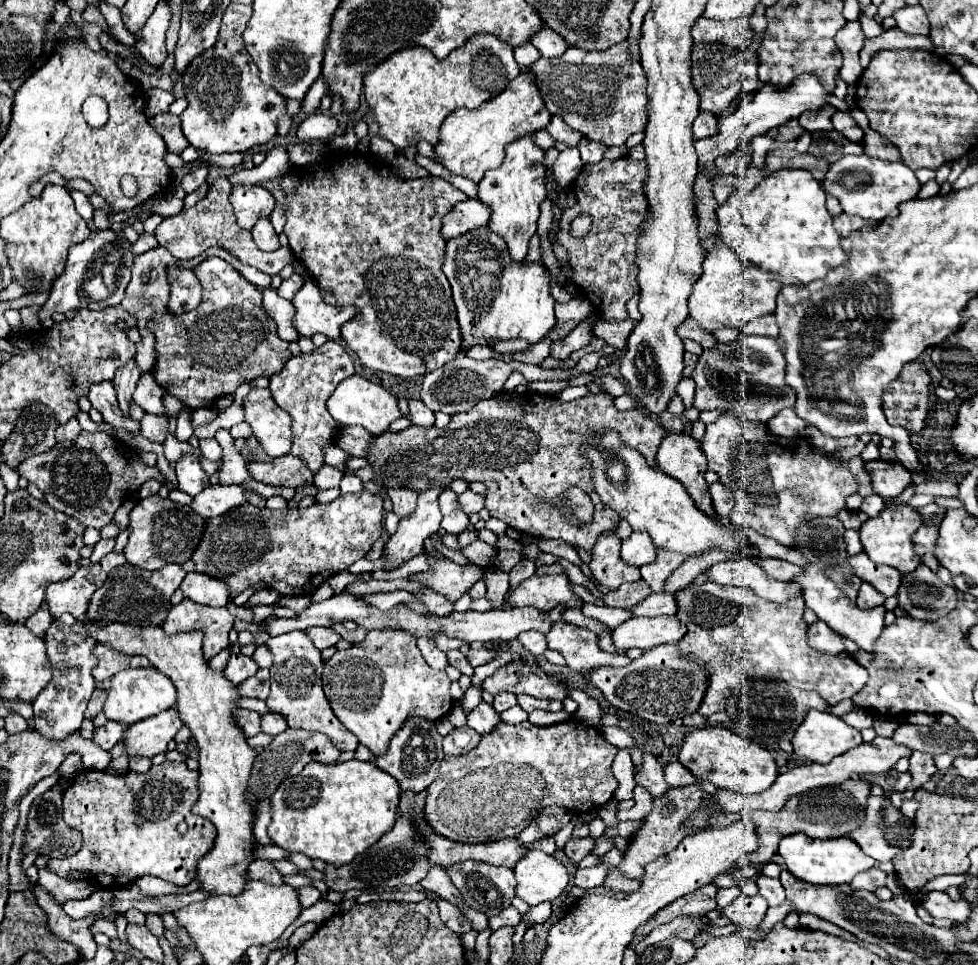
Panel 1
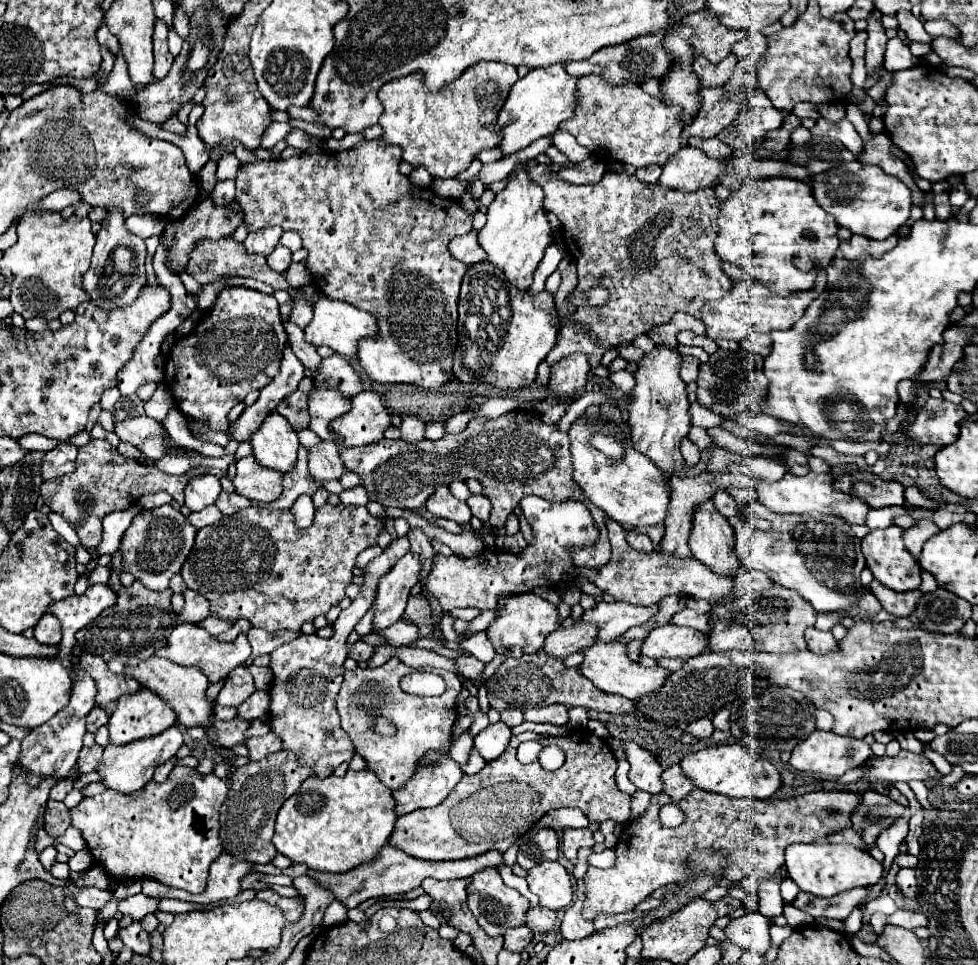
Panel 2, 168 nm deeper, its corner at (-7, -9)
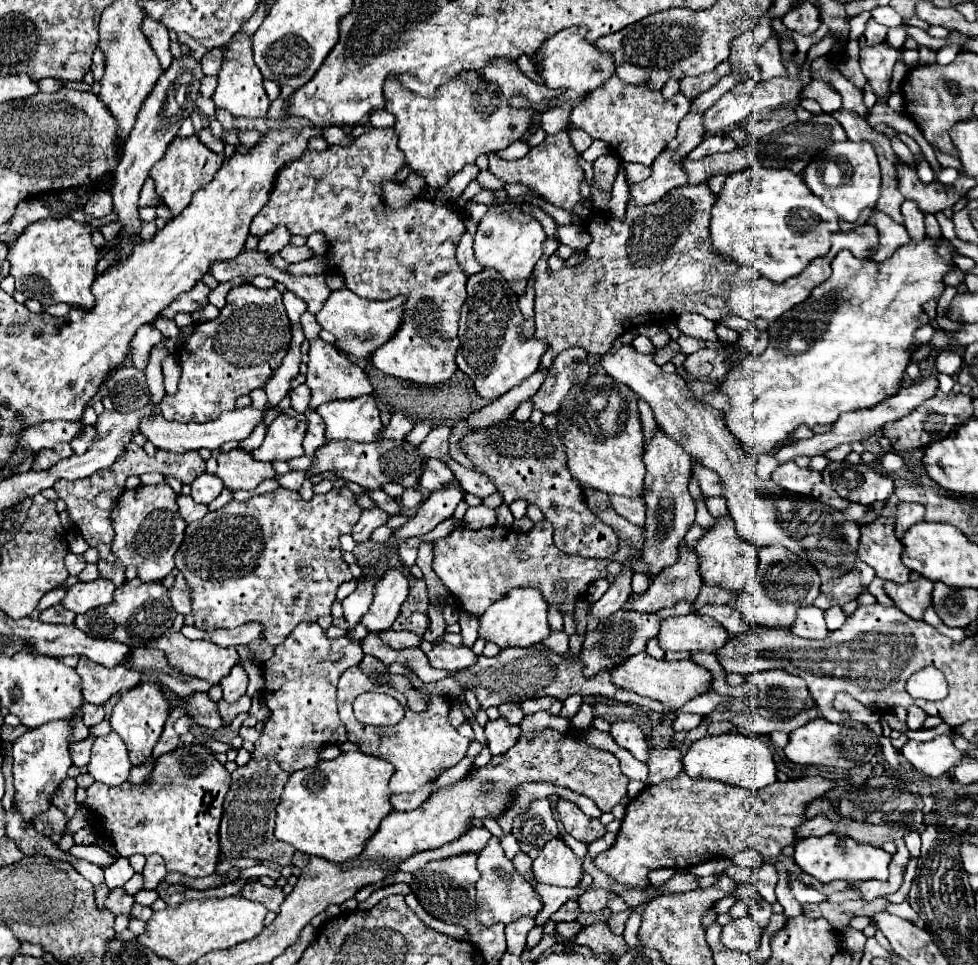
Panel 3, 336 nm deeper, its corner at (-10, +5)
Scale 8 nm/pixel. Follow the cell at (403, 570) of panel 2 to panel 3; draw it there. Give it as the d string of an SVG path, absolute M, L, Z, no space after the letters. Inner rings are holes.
M398 568L386 570L382 580L374 588L374 600L370 604L368 614L362 616L360 624L364 624L368 632L376 634L390 630L406 598L408 598L408 578Z

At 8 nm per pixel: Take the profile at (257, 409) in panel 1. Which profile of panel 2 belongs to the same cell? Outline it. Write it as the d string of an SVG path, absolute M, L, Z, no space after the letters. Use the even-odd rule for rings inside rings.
M271 412L269 418L263 420L263 426L251 434L249 442L253 446L253 456L261 466L289 472L297 462L297 432L277 412Z

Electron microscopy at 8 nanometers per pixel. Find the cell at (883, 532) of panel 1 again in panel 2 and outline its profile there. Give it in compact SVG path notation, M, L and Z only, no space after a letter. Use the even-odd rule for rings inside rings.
M889 526L885 530L871 530L863 540L861 540L861 550L867 560L867 568L873 572L873 576L883 582L887 588L897 590L897 592L907 592L907 590L917 590L921 584L921 570L917 566L917 560L907 552L903 544L903 528L899 526Z

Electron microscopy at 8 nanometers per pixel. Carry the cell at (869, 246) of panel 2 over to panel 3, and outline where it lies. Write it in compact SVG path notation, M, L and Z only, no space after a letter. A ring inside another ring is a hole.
M874 212L872 218L870 218L870 224L876 224L876 228L880 232L880 244L878 244L876 254L872 256L872 260L876 260L876 262L882 262L882 260L890 258L896 252L896 248L910 242L910 236L908 236L906 228L896 224L890 216Z

